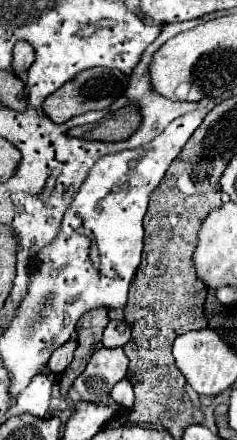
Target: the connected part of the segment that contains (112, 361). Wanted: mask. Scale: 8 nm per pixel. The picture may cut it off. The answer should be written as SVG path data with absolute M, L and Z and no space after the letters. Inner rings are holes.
M121 347L117 349L97 349L87 363L87 369L75 379L73 389L77 389L79 397L89 403L109 405L111 389L127 375L129 359Z

